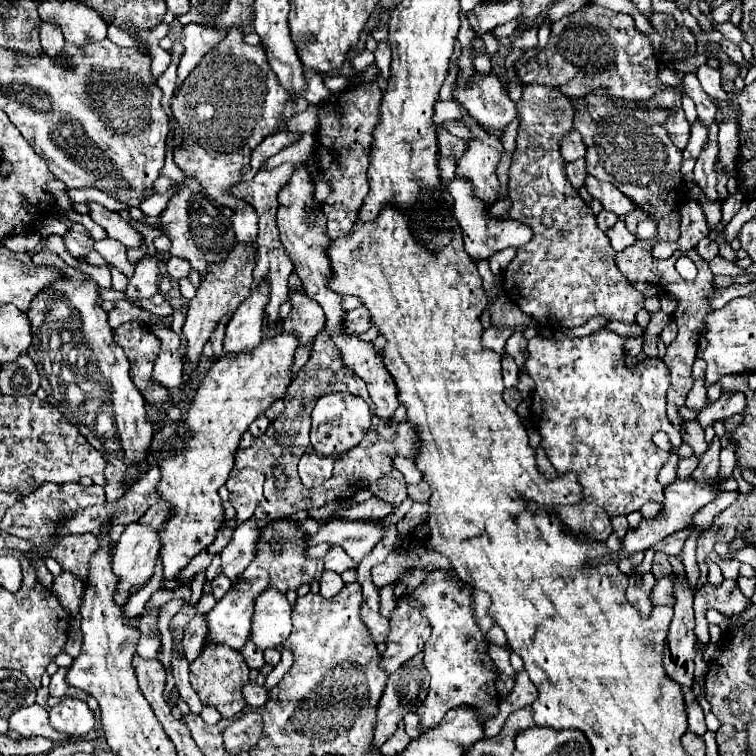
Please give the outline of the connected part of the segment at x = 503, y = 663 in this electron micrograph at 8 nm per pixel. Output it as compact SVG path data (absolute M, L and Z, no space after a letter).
M489 646L489 656L495 660L495 664L499 664L499 672L513 676L515 670L509 664L509 654L511 654L509 646Z

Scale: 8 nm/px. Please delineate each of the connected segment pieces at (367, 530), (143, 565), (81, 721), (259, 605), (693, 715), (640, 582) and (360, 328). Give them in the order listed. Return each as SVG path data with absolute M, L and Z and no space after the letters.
M357 518L357 520L331 520L321 526L317 534L311 536L309 544L329 542L345 548L345 552L351 552L353 560L361 560L367 556L379 540L383 540L383 524L375 518Z
M131 524L123 530L113 548L113 568L119 576L119 600L127 602L131 588L145 584L155 566L155 556L161 548L161 530L149 524Z
M75 698L61 700L57 706L53 706L49 712L49 722L53 730L63 732L73 738L83 736L95 728L93 712L87 708L85 702L75 700Z
M263 592L255 600L251 642L259 650L279 648L291 634L291 606L281 592Z
M685 692L685 712L687 712L687 724L689 730L697 736L703 736L707 732L705 728L705 718L703 718L703 708L695 700L693 692Z
M635 572L629 576L627 600L639 610L641 618L649 618L655 608L651 600L653 586L655 586L655 576L651 572Z
M359 306L351 312L347 312L347 330L355 332L355 334L363 334L371 328L371 314L369 308Z

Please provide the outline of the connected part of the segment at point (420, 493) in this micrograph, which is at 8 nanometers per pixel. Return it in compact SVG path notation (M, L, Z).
M427 482L413 484L413 486L409 486L409 496L411 496L413 500L417 500L417 502L425 502L425 500L429 500L429 496L431 496L431 488L429 488Z

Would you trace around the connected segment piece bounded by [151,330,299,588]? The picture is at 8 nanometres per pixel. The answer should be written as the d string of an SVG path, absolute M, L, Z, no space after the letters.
M283 330L263 340L257 348L217 358L191 400L189 414L183 420L185 426L167 424L155 432L151 462L159 464L163 472L159 492L161 498L175 504L175 516L171 516L163 530L161 556L165 588L177 588L179 584L175 580L179 572L215 540L217 528L225 520L217 488L227 482L233 470L241 434L257 416L265 414L275 400L281 400L287 394L287 388L295 378L291 364L295 362L297 348L297 334Z

